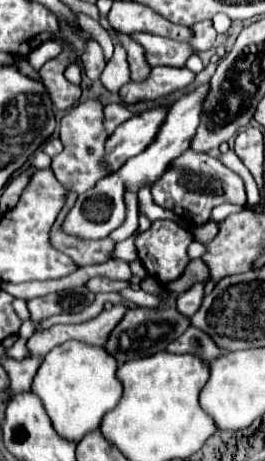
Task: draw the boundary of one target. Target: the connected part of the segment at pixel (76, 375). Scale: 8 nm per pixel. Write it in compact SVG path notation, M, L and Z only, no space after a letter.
M65 341L63 345L53 347L45 355L31 383L31 391L41 397L55 431L73 441L79 441L83 435L97 429L103 415L115 409L123 395L117 377L117 359L105 351L105 347L87 345L83 341Z

